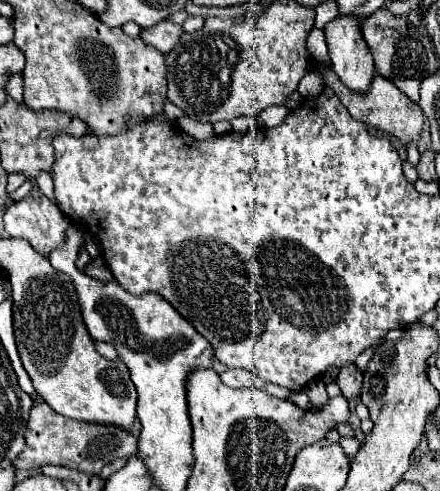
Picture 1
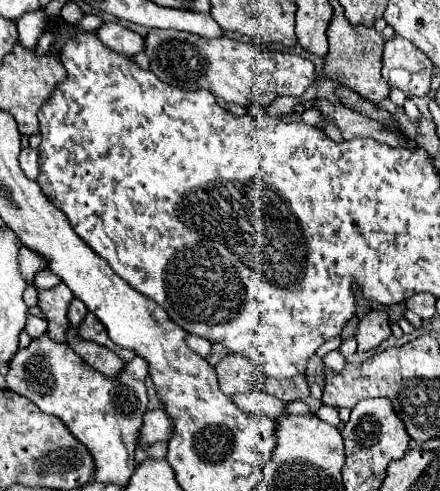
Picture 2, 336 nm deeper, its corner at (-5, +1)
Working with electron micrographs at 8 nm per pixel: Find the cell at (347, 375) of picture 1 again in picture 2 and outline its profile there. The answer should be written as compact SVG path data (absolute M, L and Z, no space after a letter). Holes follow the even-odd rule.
M370 311L360 323L356 331L356 341L358 341L358 353L370 353L376 349L380 343L384 343L392 335L390 325L388 325L388 315L382 311Z

